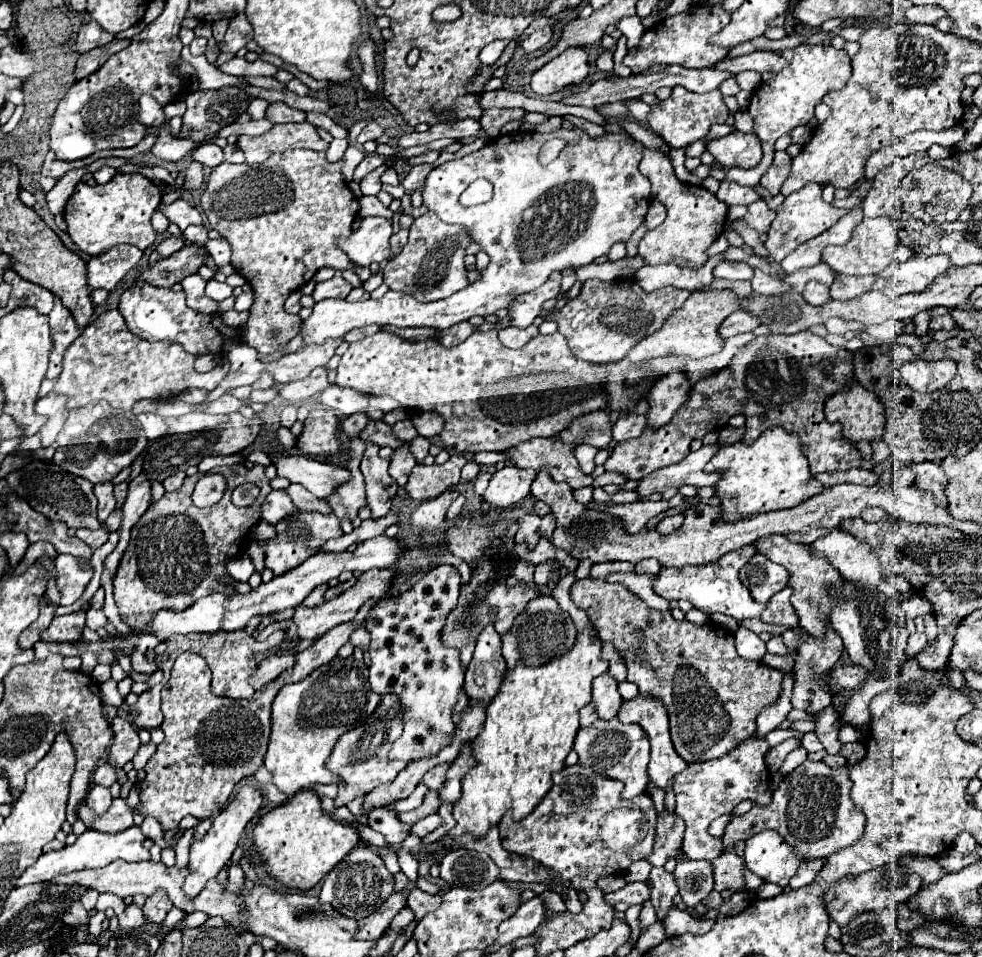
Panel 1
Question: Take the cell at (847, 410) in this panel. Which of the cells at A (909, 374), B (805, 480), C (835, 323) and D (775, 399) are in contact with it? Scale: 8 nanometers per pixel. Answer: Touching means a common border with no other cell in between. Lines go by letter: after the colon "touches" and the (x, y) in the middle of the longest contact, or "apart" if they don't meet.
A: apart
B: apart
C: apart
D: touches (835, 422)

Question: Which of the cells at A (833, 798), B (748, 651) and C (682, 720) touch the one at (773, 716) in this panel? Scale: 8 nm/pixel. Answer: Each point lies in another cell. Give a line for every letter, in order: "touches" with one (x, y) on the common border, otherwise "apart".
A: apart
B: apart
C: touches (768, 705)

